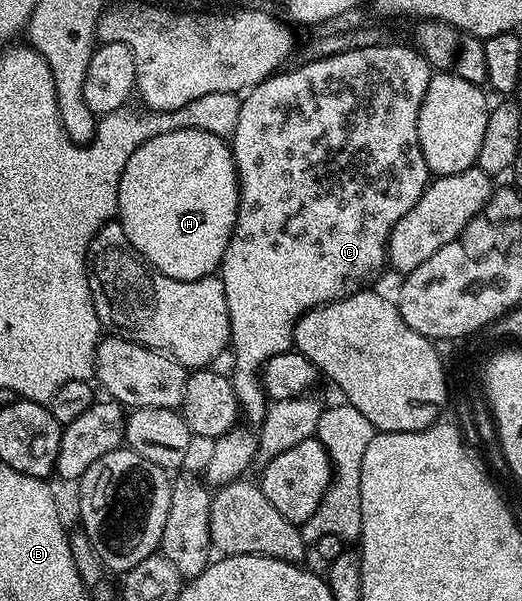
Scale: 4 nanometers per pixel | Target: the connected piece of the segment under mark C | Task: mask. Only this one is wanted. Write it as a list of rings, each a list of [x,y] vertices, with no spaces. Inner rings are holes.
[[[392,44],[357,48],[355,51],[341,52],[327,59],[317,60],[315,63],[287,68],[252,86],[241,101],[241,116],[237,116],[237,128],[229,139],[231,155],[235,158],[235,169],[239,176],[239,211],[235,221],[235,232],[231,235],[231,243],[227,245],[227,251],[223,257],[221,277],[229,304],[230,345],[233,350],[235,346],[235,371],[230,371],[229,377],[233,384],[233,392],[239,401],[239,409],[252,424],[262,422],[269,405],[269,399],[263,392],[261,377],[263,365],[273,356],[284,354],[286,350],[292,349],[295,323],[299,321],[302,314],[314,310],[316,306],[324,306],[327,302],[336,302],[338,298],[358,294],[382,272],[383,266],[385,270],[385,263],[389,258],[387,241],[391,238],[392,228],[427,191],[429,171],[425,164],[425,156],[419,147],[417,116],[421,112],[421,100],[425,100],[433,67],[420,51],[410,45],[407,46]]]

